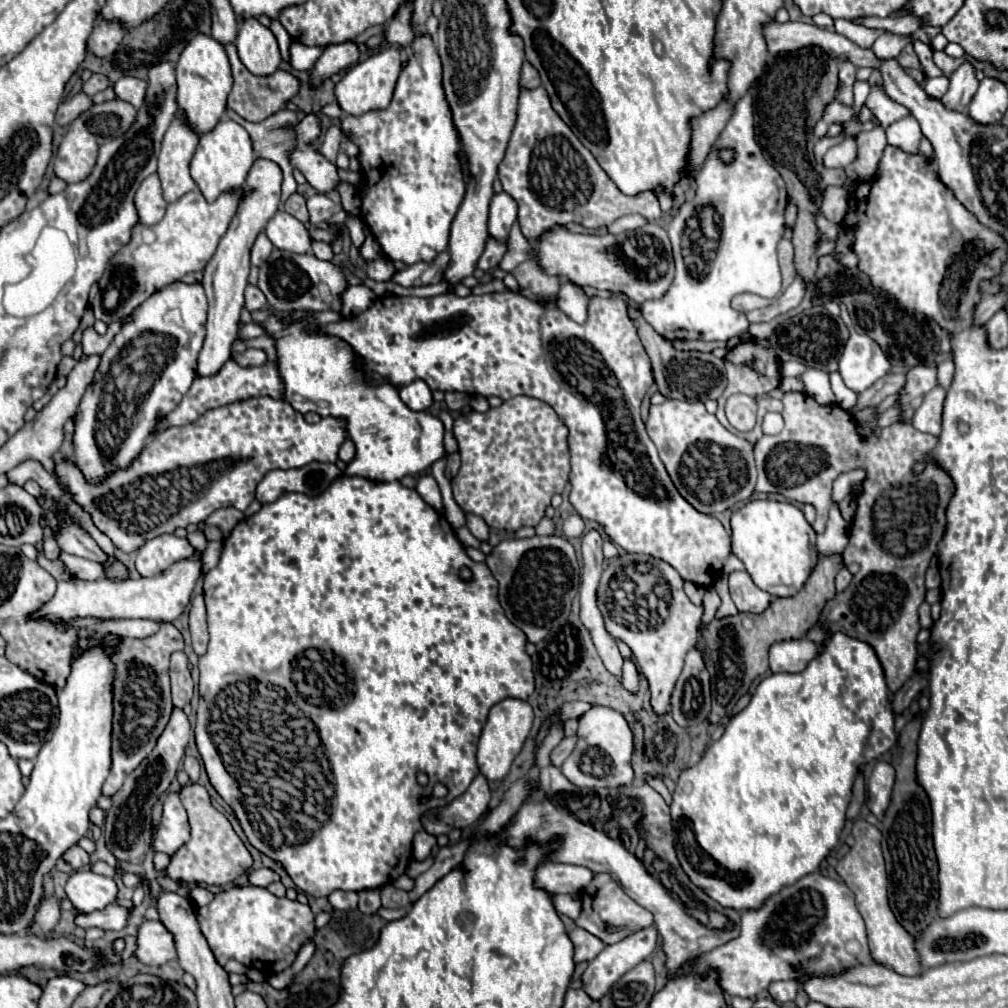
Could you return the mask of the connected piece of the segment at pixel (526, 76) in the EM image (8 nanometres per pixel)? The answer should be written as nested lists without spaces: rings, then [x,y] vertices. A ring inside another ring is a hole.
[[[524,62],[522,64],[522,72],[520,72],[520,86],[522,88],[538,88],[540,86],[540,78],[538,78],[538,72],[534,70],[534,66],[530,62]]]

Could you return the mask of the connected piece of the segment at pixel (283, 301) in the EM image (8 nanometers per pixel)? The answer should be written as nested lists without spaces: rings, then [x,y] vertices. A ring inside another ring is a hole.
[[[274,248],[258,272],[258,288],[268,298],[270,308],[280,310],[280,312],[292,312],[292,310],[304,310],[304,308],[314,310],[314,304],[320,302],[320,298],[316,298],[320,294],[320,290],[318,290],[320,282],[324,282],[328,286],[330,294],[334,296],[334,302],[330,308],[340,310],[340,294],[348,288],[348,284],[346,284],[344,272],[338,266],[334,266],[332,262],[318,260],[310,252],[300,256],[300,254],[292,254],[292,252]]]

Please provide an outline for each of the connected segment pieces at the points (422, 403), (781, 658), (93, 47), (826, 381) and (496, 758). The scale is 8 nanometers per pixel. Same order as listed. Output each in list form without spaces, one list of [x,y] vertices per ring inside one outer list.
[[[414,380],[408,386],[400,388],[402,402],[412,410],[428,410],[432,406],[432,390],[424,380]]]
[[[808,638],[782,640],[770,648],[772,672],[802,672],[806,664],[818,654],[818,646]]]
[[[98,20],[98,24],[94,26],[94,30],[90,32],[90,38],[86,42],[86,50],[90,50],[94,56],[110,56],[118,44],[122,42],[124,30],[118,22],[106,22],[106,20]]]
[[[806,370],[798,376],[798,380],[802,380],[804,390],[808,396],[812,396],[818,404],[834,404],[834,392],[830,388],[830,378],[826,372],[822,370]]]
[[[516,698],[500,700],[498,704],[494,704],[490,708],[482,736],[478,740],[478,754],[476,754],[478,768],[488,780],[502,780],[508,774],[512,760],[520,752],[520,748],[532,728],[532,718],[534,718],[534,714],[532,714],[530,704],[524,700],[516,700]]]

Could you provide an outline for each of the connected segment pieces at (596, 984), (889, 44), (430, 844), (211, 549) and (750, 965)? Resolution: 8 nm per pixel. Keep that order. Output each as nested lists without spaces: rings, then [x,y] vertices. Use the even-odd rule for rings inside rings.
[[[648,926],[642,928],[630,936],[626,936],[624,940],[606,946],[586,968],[582,982],[586,992],[592,998],[602,998],[610,986],[624,976],[628,970],[632,970],[638,962],[646,960],[652,950],[656,948],[656,940],[658,940],[658,930],[656,926]]]
[[[886,32],[882,34],[874,46],[872,46],[872,52],[878,60],[888,60],[888,58],[898,58],[898,54],[902,52],[904,46],[908,46],[912,42],[912,36],[910,34],[892,34],[892,32]]]
[[[422,830],[416,832],[414,844],[412,844],[412,848],[414,848],[414,858],[416,858],[416,860],[428,858],[428,856],[432,854],[434,846],[436,846],[436,838],[434,838],[434,836],[430,836],[428,832],[422,832]]]
[[[211,541],[202,556],[202,574],[205,575],[209,570],[216,567],[222,554],[223,542]]]
[[[810,872],[792,886],[784,886],[778,894],[766,898],[758,910],[742,912],[740,934],[716,946],[706,956],[700,956],[696,970],[704,976],[708,968],[716,968],[720,972],[720,984],[728,994],[756,998],[774,980],[802,982],[812,976],[840,976],[848,968],[872,962],[866,926],[850,888],[820,872]],[[852,940],[858,944],[858,950],[850,950]]]

